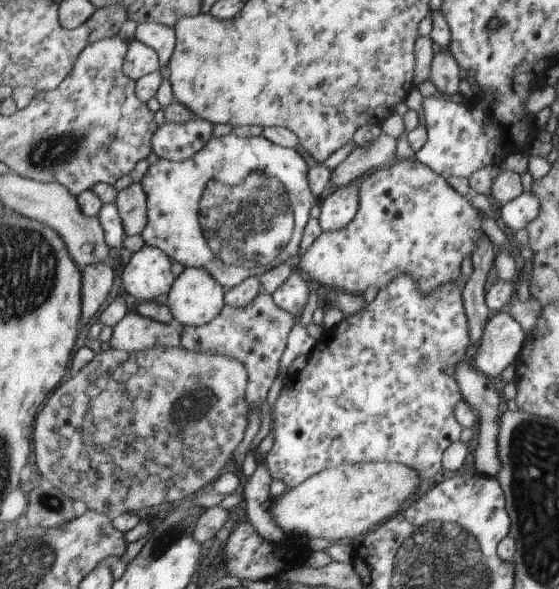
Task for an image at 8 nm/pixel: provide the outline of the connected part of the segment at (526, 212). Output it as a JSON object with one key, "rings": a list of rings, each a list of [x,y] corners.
{"rings":[[[527,172],[520,177],[523,184],[523,193],[517,199],[502,204],[498,213],[501,224],[508,232],[513,234],[519,229],[525,229],[539,215],[540,208],[539,199],[531,189],[534,180],[532,175]]]}

